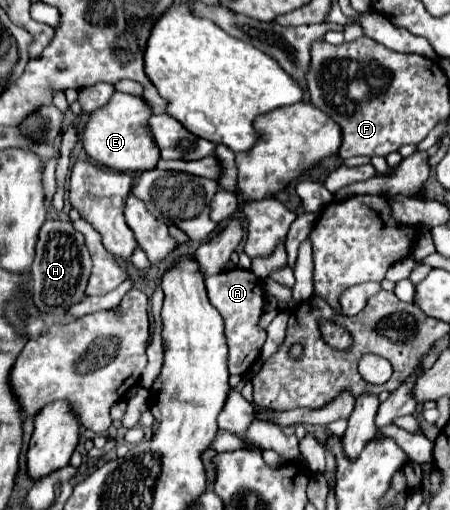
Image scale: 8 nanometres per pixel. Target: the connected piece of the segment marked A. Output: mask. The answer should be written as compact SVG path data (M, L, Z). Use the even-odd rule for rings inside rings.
M227 269L211 279L205 279L207 295L213 307L225 321L225 339L229 345L229 373L245 375L257 363L267 331L259 327L259 319L265 313L265 289L259 277L247 269Z

